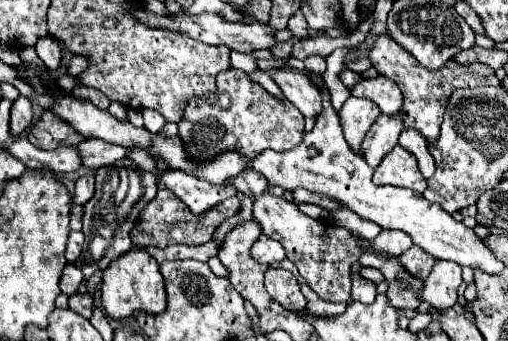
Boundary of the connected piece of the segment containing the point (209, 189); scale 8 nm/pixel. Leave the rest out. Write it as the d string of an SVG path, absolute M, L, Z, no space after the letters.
M166 170L160 174L162 184L172 190L194 214L202 214L216 206L218 202L236 194L234 186L214 186L210 182L198 180L182 170Z

